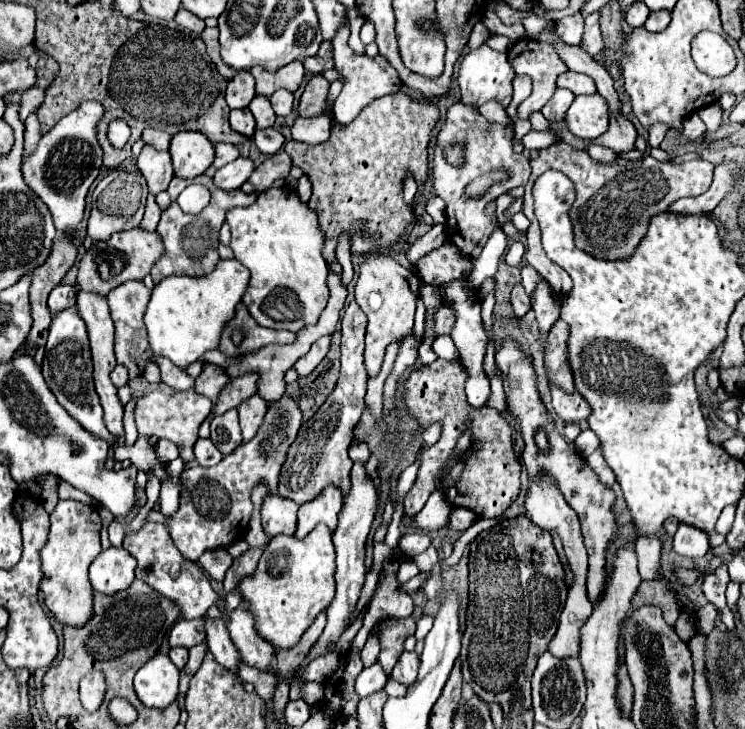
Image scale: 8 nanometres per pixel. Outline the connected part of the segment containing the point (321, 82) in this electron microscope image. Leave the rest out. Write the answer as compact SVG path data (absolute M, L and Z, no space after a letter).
M315 75L299 101L299 115L301 117L315 117L319 113L323 113L323 109L327 107L325 99L327 99L327 91L329 91L329 81L323 75Z

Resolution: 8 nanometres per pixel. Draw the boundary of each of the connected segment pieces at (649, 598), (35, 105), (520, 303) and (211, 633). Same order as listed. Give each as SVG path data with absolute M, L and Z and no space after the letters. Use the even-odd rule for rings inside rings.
M643 581L639 585L639 593L633 595L631 605L633 605L633 609L637 609L641 605L657 605L657 607L661 607L663 617L671 627L675 625L677 617L681 615L681 607L679 607L675 595L669 589L665 589L663 581Z
M31 87L31 89L27 89L23 93L23 97L21 97L21 111L19 111L23 123L25 123L25 117L29 117L29 113L39 109L43 99L45 99L45 91L39 89L39 87Z
M521 283L516 284L511 291L511 305L513 305L514 314L519 319L525 317L525 313L531 309L531 299Z
M205 617L205 623L207 623L207 645L209 645L209 651L213 653L215 661L221 667L225 667L227 671L237 673L237 665L243 663L243 657L237 653L237 647L233 645L233 641L229 637L225 621L223 619L211 621Z

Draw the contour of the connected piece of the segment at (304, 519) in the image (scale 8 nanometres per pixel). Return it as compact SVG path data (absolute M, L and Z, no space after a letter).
M327 485L317 499L307 501L299 507L299 523L297 523L297 537L303 539L317 523L325 523L331 531L337 527L337 515L343 507L343 493L335 485Z

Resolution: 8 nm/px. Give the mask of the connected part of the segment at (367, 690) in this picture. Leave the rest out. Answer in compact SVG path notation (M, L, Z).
M373 663L371 667L365 667L359 677L357 677L357 683L355 683L355 691L359 693L359 697L367 697L375 691L381 691L387 683L387 675L385 671L381 669L379 663Z

